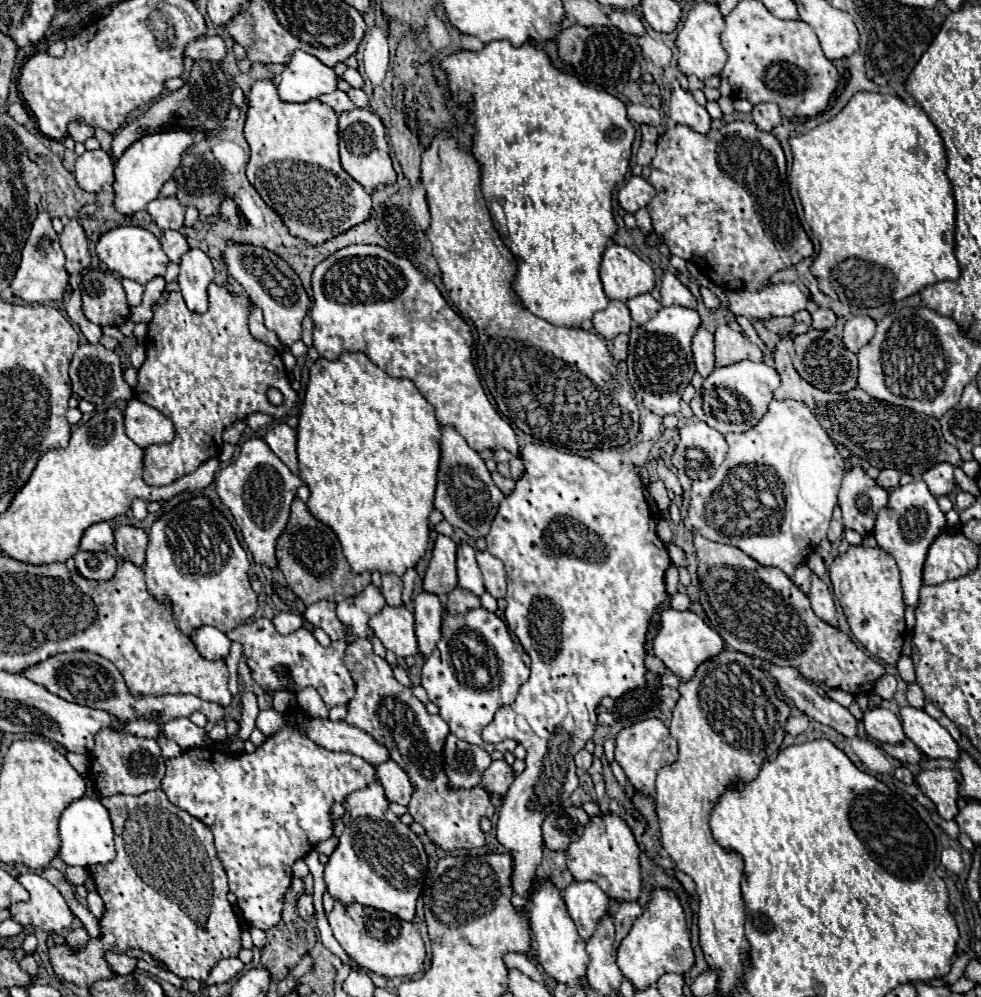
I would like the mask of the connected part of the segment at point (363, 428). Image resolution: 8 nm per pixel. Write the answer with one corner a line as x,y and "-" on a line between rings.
341,354
339,360
331,362
325,358
319,358
309,372
309,384
305,392
305,400
301,406
299,426
297,426
297,454
299,454
299,478
309,486
309,500
307,508
309,512
323,524
327,524
339,538
343,554
347,562
351,564
351,570
355,574
361,572
379,572
379,574
397,574
403,576
405,570
415,568
417,562
425,556
427,544
429,544
429,514
433,510
433,494
437,484
437,468
441,458
441,428
435,418
433,406
419,394
415,384
411,380
391,378
383,370
379,370
365,354

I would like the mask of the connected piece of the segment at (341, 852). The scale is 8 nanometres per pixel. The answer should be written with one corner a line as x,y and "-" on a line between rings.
379,782
353,792
343,806
345,830
323,874
327,892
345,906
361,904
413,920
415,902
427,876
427,854
421,840
389,810
385,790

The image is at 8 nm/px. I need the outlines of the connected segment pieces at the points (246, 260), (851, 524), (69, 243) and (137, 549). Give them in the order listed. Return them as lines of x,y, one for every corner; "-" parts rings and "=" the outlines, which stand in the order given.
227,244
225,262
229,266
229,274
245,288
251,302
263,310
265,326
273,332
277,332
279,340
285,346
291,346
301,338
301,322
307,316
309,310
309,296
299,280
299,276
293,272
293,268
281,260
277,254
257,248
257,246
241,246
241,244
=
857,466
851,468
843,478
839,490
839,506
843,512
845,528
865,536
873,532
877,512
887,506
887,492
=
71,218
65,226
65,230
59,234
61,248
65,252
65,268
69,274
77,274
91,264
89,244
85,238
85,232
77,218
=
121,526
119,530
115,530
115,548
123,560
143,566
147,550
147,534
141,528

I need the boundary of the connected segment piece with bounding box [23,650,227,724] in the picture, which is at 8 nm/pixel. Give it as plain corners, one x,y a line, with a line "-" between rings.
69,652
69,654
55,654
51,658
47,658
45,662
27,668
23,672
23,676
27,676
29,680
45,686
49,692
69,700
69,702
77,702
89,708
99,708
105,710
113,716
117,716
119,720
139,720
143,718
143,714
149,720
155,720
157,724
165,724
173,718
179,718
181,714
193,714
195,710
199,712
215,712
215,716
223,716
225,718
225,708
215,704
215,702
207,702
201,700
197,696
131,696
125,680
121,676
121,672
113,666
113,662
109,662
103,656
91,654
91,652

